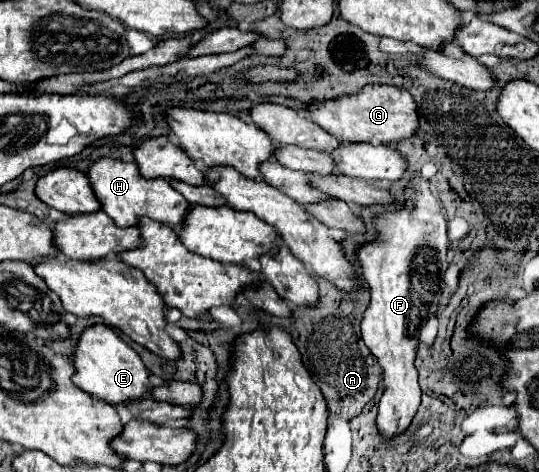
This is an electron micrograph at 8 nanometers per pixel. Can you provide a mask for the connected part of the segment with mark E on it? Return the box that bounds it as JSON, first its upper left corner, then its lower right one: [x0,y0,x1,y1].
[72,323,152,405]

